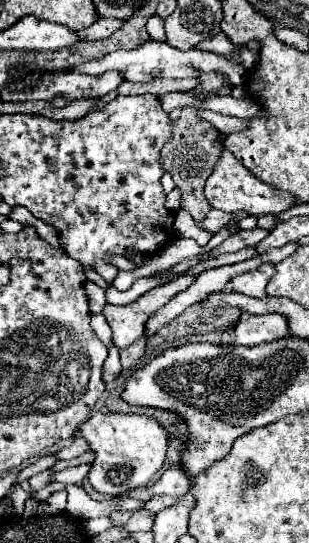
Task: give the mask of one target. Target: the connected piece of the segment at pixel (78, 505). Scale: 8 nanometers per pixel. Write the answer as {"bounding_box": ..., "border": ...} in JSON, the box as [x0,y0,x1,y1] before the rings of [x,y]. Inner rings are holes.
{"bounding_box":[67,486,143,518],"border":[[[67,486],[69,498],[67,498],[67,512],[75,518],[97,518],[97,516],[109,516],[113,510],[127,510],[135,512],[143,508],[143,502],[133,500],[133,498],[109,498],[105,502],[93,500],[83,488],[77,486]]]}

